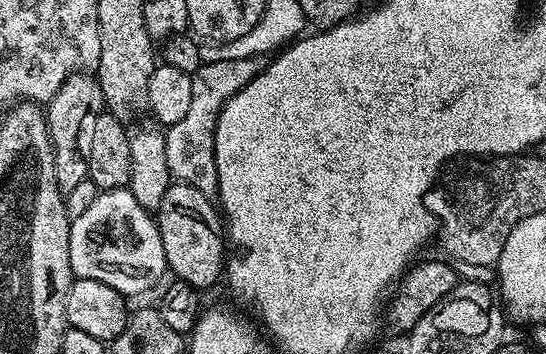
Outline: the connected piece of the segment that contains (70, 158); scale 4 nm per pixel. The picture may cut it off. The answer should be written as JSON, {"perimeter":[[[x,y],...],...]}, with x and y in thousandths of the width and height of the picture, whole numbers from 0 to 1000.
{"perimeter":[[[165,206],[128,212],[117,240],[101,263],[88,294],[84,314],[84,350],[92,364],[92,395],[99,412],[99,463],[103,466],[103,511],[114,542],[137,531],[145,511],[159,506],[158,441],[143,401],[147,359],[154,336],[172,325],[194,302],[194,277],[183,251],[178,220]]]}

